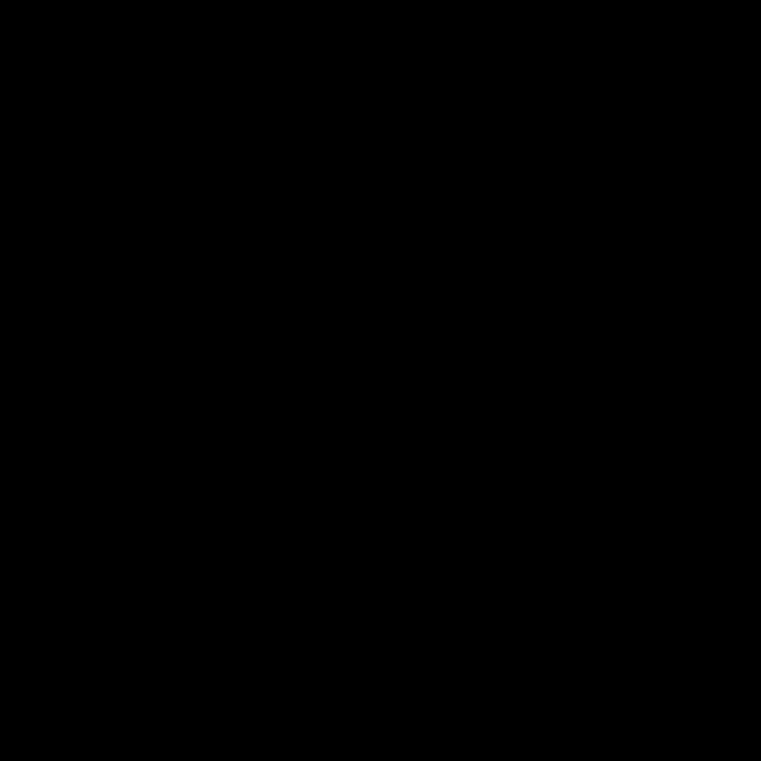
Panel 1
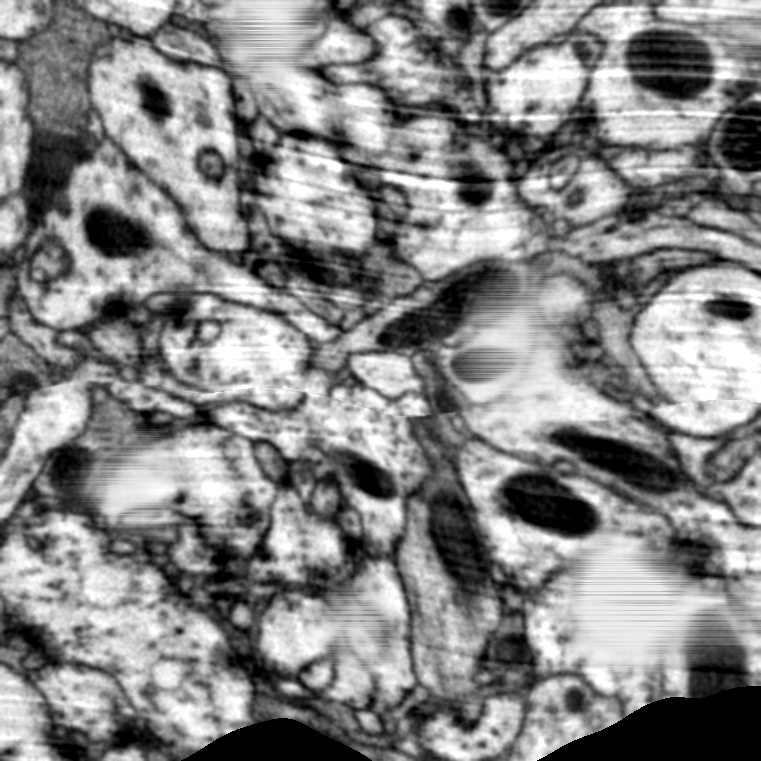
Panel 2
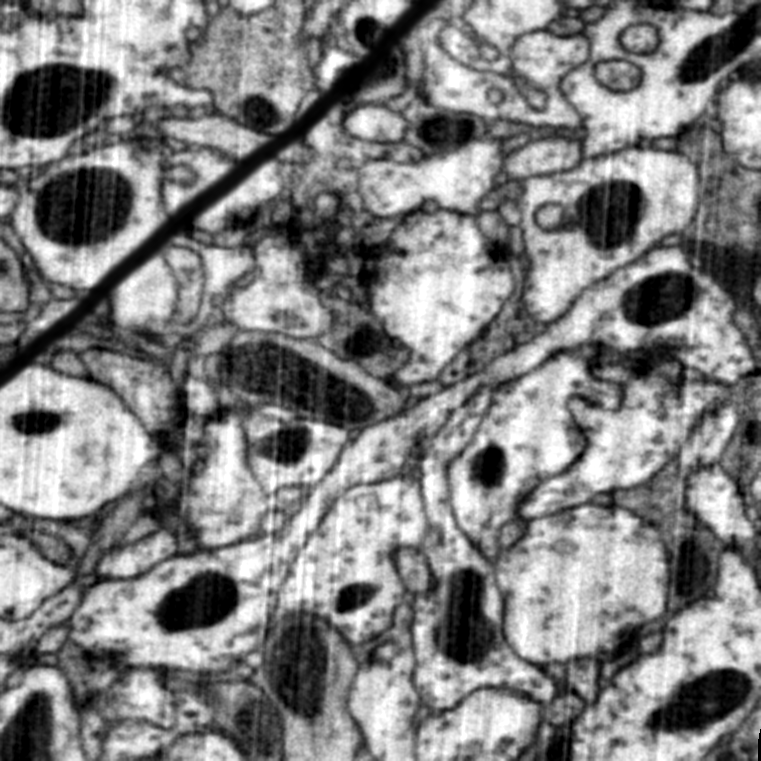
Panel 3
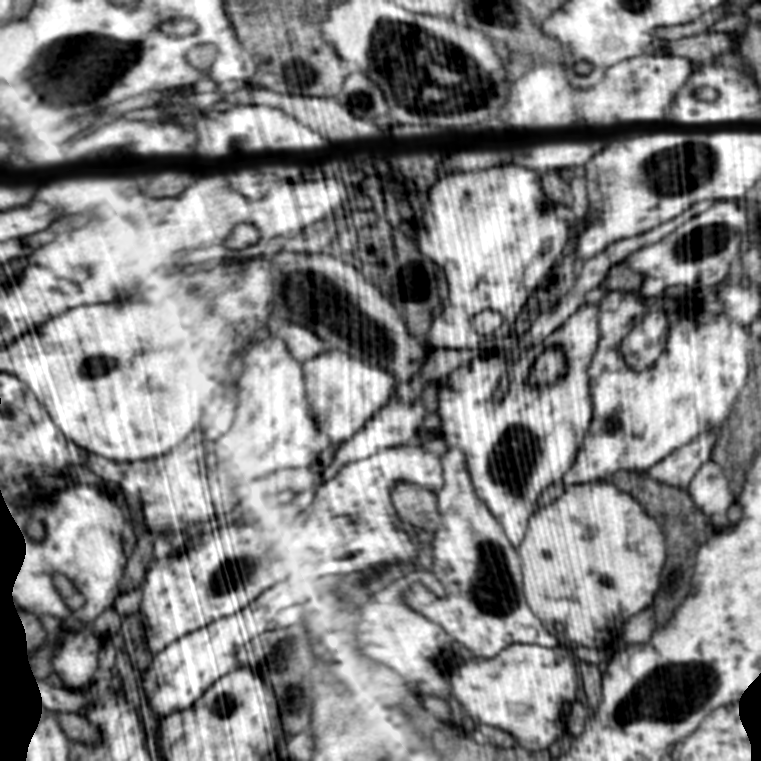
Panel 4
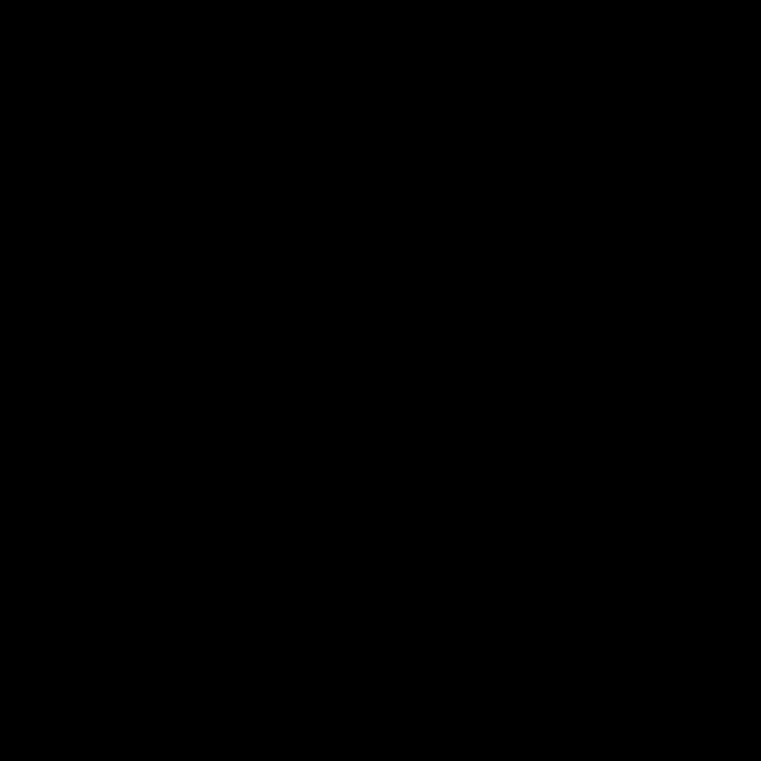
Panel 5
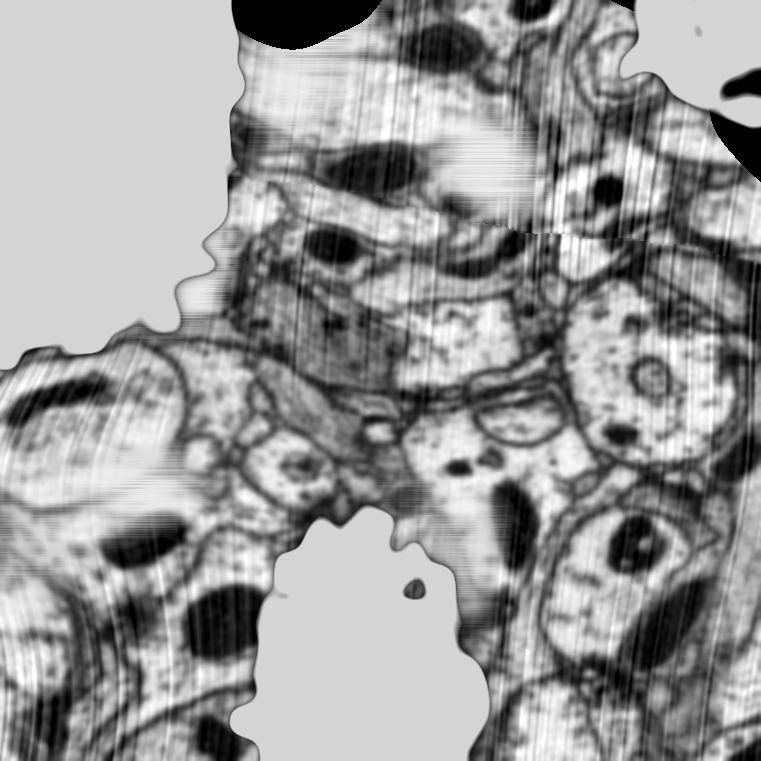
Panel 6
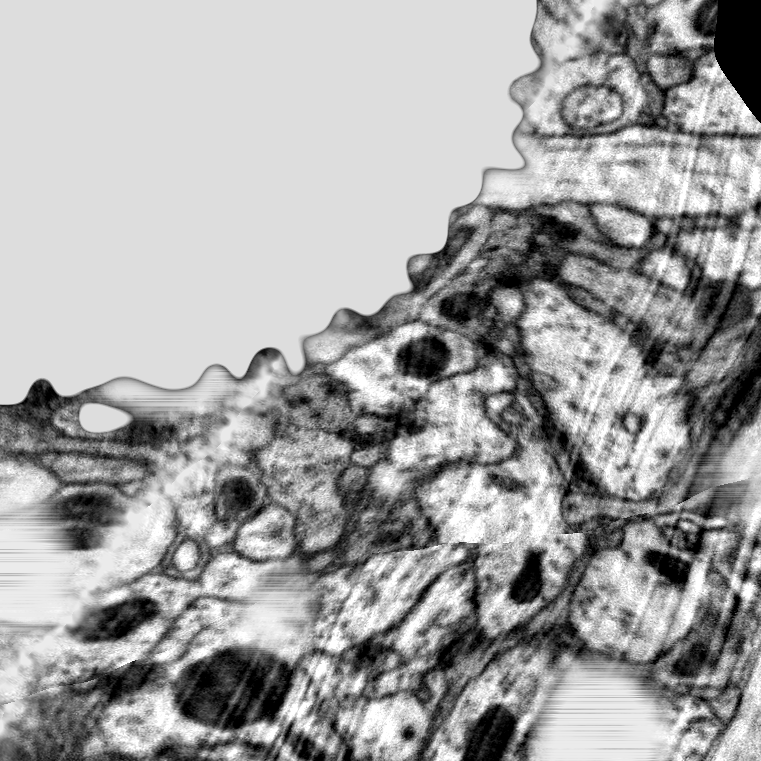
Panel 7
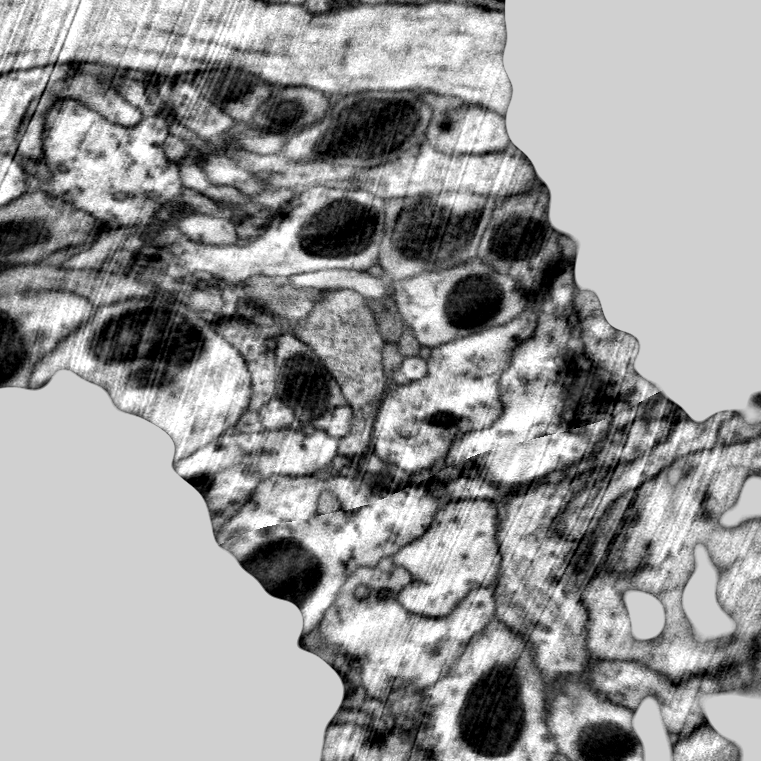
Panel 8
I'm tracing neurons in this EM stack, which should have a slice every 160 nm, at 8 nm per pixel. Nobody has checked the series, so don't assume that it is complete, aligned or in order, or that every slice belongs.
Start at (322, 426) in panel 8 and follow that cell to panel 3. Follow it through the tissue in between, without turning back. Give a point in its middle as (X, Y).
(225, 503)

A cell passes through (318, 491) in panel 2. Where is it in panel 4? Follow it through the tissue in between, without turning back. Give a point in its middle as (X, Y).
(417, 505)

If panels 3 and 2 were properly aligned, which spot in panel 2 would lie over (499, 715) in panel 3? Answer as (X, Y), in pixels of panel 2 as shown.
(277, 620)

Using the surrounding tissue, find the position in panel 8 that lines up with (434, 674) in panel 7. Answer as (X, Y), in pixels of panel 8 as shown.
(461, 600)

